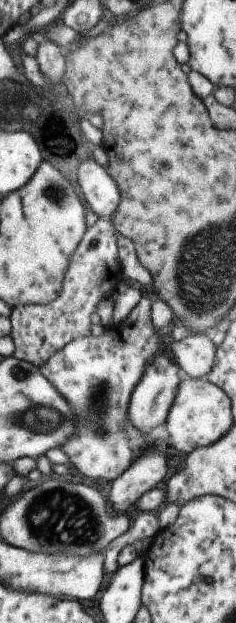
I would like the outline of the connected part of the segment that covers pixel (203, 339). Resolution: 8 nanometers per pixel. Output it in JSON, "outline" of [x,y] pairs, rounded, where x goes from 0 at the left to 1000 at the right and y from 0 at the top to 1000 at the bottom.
{"outline":[[[839,535],[839,538],[801,536],[754,546],[712,546],[720,565],[733,571],[729,579],[809,607],[864,607],[881,596],[898,592],[915,554],[894,551],[886,536]]]}

